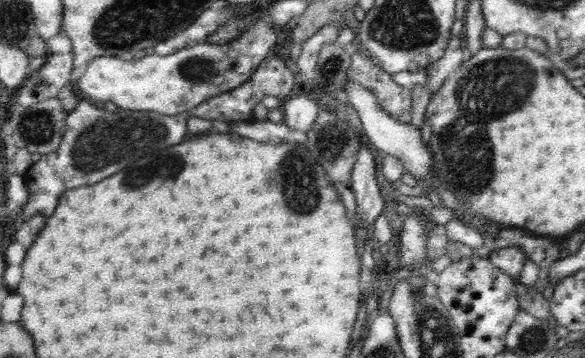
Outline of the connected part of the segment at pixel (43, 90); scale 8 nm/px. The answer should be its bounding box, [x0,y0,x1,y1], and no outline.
[18,53,79,108]

